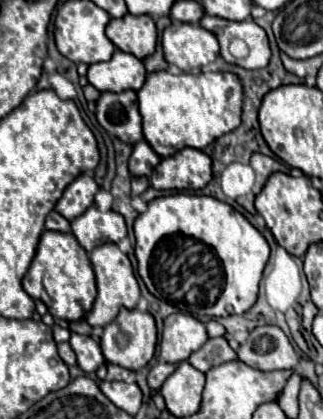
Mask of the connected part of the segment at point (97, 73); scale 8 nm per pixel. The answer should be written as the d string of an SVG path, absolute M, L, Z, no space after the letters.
M116 51L114 57L106 63L94 63L88 69L88 81L98 91L112 91L122 93L126 89L142 89L142 83L146 81L146 69L140 59L136 59L130 53Z

